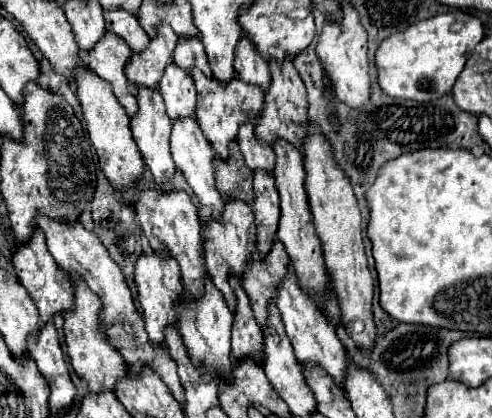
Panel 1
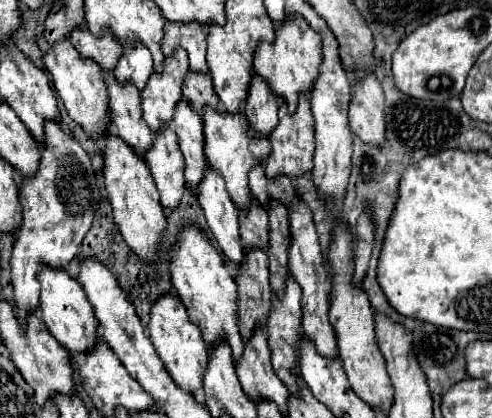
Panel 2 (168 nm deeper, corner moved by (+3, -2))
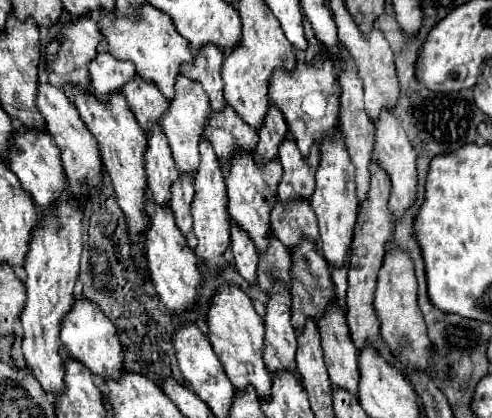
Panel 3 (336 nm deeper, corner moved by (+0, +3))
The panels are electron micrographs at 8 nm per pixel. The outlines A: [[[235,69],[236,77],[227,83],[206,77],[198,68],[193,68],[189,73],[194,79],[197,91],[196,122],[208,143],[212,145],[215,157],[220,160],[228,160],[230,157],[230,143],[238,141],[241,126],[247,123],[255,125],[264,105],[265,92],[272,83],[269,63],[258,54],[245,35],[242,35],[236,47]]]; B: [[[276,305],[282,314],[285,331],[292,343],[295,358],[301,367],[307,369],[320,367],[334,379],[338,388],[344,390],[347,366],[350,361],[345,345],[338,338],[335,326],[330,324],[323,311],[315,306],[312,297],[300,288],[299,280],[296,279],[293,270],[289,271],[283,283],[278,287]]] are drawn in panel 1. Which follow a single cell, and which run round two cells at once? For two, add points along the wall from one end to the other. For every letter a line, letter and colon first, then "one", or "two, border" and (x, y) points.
A: two, border (236, 75), (240, 80), (251, 83), (264, 92)
B: one

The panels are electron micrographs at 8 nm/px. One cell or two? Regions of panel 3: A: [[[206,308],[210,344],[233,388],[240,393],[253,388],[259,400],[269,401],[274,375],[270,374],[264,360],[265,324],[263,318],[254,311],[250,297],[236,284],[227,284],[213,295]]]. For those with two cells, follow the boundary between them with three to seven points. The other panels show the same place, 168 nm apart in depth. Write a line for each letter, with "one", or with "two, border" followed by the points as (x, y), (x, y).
A: one

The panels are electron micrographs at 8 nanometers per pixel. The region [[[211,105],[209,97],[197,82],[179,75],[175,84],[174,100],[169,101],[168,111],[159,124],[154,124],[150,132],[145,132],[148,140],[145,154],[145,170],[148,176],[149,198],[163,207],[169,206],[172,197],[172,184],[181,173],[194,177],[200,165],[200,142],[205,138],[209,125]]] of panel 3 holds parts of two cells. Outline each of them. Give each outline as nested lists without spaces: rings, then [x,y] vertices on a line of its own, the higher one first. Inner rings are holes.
[[[180,74],[175,84],[174,100],[169,101],[168,111],[162,116],[159,126],[168,139],[176,168],[189,177],[197,174],[201,160],[199,145],[205,138],[210,116],[211,105],[204,88]]]
[[[154,124],[150,132],[145,132],[145,137],[148,140],[145,170],[149,198],[156,205],[166,207],[172,197],[172,184],[179,179],[181,172],[176,168],[168,139],[159,124]]]

